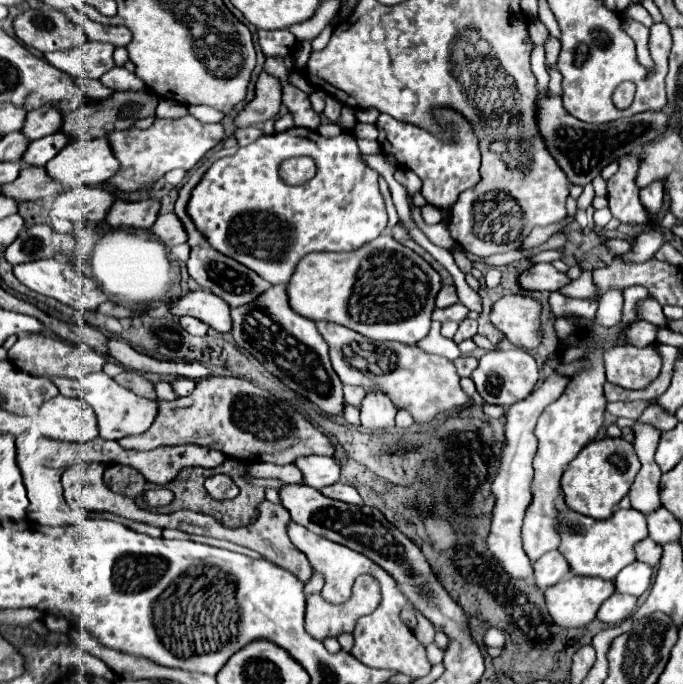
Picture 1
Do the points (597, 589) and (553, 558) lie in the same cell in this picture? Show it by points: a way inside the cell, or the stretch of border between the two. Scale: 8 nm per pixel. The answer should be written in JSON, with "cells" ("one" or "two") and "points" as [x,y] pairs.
{"cells":"two","points":[[543,591],[546,591],[562,580],[569,579],[571,575]]}

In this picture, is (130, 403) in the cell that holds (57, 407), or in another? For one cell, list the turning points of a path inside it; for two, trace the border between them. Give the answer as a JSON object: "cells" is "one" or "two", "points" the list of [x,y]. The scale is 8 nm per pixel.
{"cells":"two","points":[[59,393],[66,396],[81,398],[82,400],[85,400],[93,408],[93,411],[95,412],[98,421],[99,437]]}

